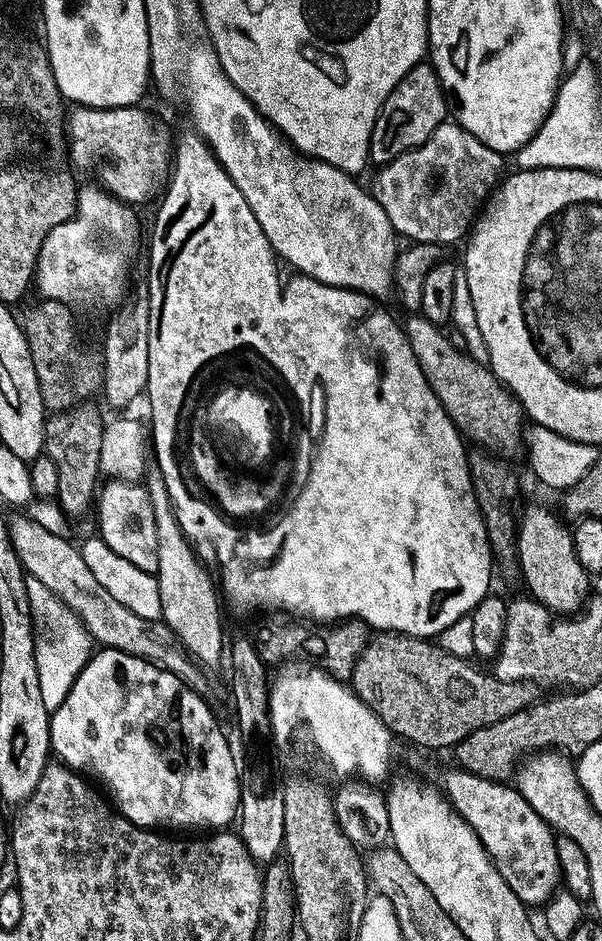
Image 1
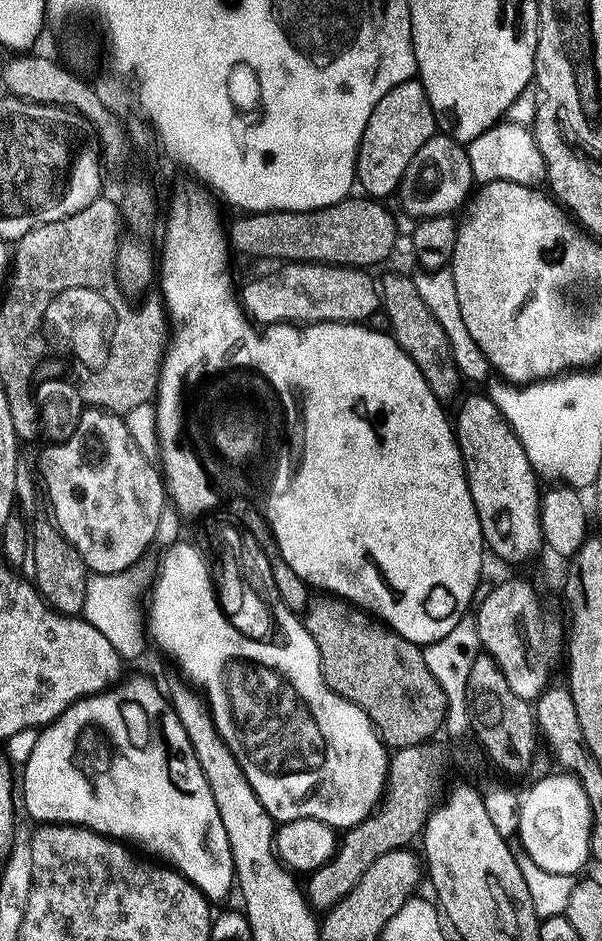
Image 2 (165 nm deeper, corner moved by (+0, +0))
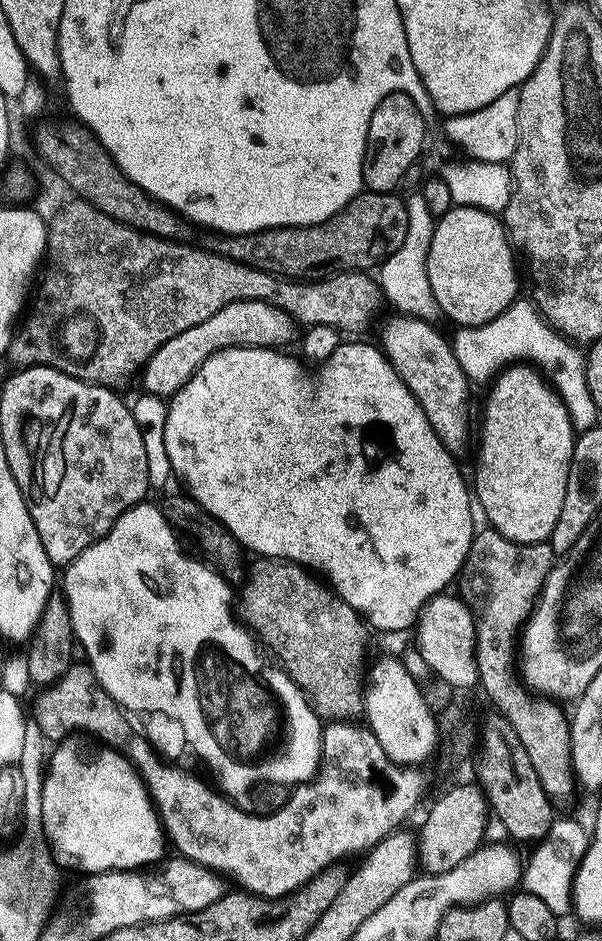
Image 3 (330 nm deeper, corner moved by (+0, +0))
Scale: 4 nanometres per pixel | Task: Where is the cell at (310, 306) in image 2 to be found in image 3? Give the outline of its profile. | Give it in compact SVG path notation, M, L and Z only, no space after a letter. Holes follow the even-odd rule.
M248 301L246 303L231 304L210 322L202 322L202 326L194 326L194 330L186 330L186 334L178 334L166 346L162 346L155 356L148 361L143 369L143 391L149 396L171 398L176 396L212 355L231 348L270 348L273 350L287 349L287 344L297 343L297 321L292 316L272 305L266 305L260 301Z

